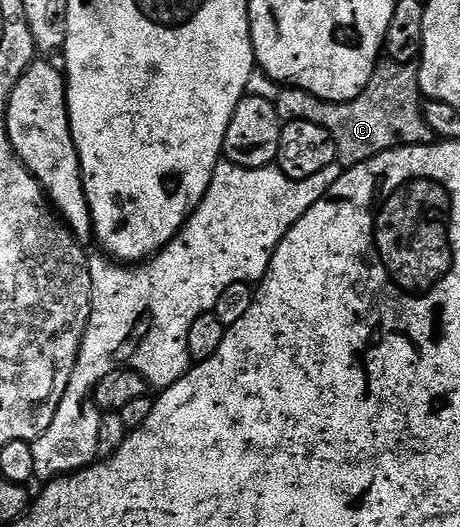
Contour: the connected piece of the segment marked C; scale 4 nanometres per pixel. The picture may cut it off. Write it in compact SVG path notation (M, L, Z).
M381 60L368 86L352 101L323 101L305 89L284 87L275 103L281 122L318 123L318 127L330 131L336 144L337 162L344 167L366 163L391 149L431 145L434 141L424 118L420 74L412 65L397 61Z

